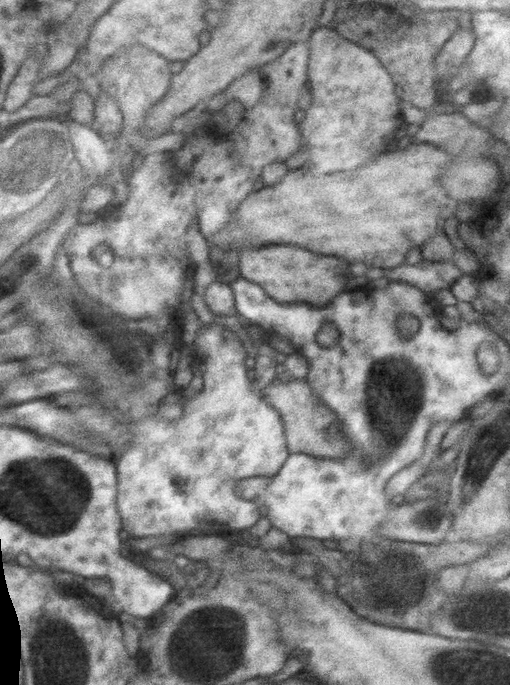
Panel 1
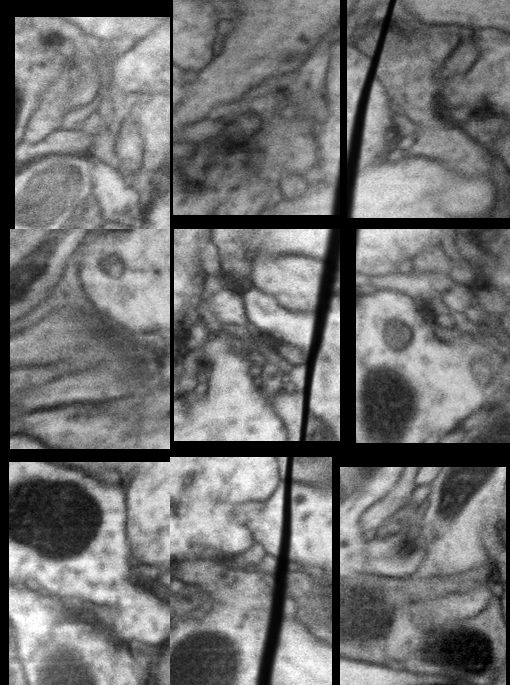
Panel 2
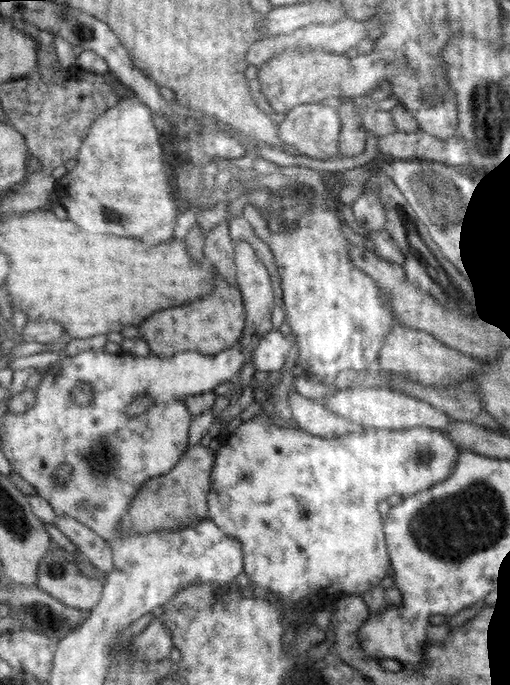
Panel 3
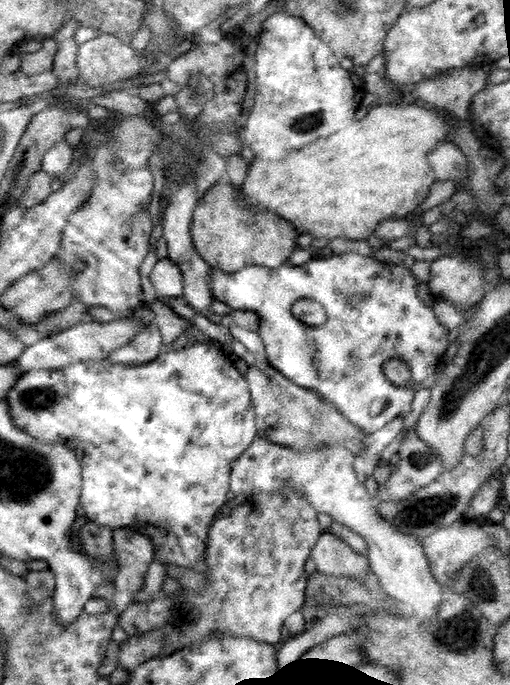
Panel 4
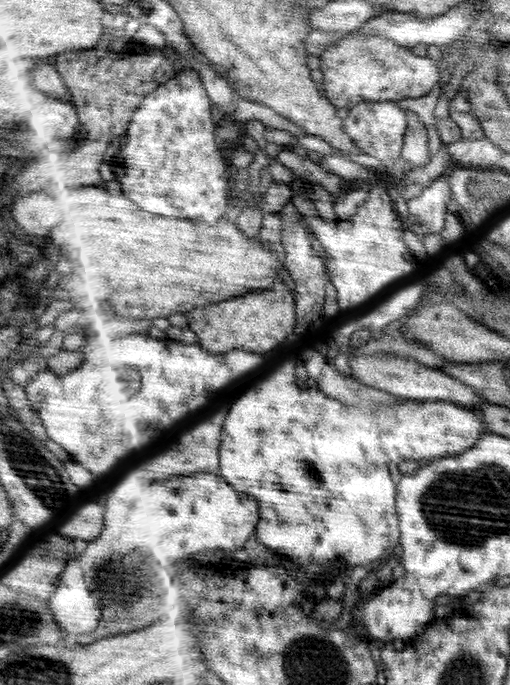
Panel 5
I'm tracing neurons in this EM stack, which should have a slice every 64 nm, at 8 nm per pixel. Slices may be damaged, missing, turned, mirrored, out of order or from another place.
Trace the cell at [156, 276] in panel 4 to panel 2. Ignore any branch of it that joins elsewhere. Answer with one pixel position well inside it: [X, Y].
[227, 307]

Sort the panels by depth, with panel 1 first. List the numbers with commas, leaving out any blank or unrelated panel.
1, 2, 5, 3, 4

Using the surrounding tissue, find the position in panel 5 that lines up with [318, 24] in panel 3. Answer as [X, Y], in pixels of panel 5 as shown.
[384, 21]

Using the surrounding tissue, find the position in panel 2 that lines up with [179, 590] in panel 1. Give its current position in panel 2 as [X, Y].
[172, 613]

